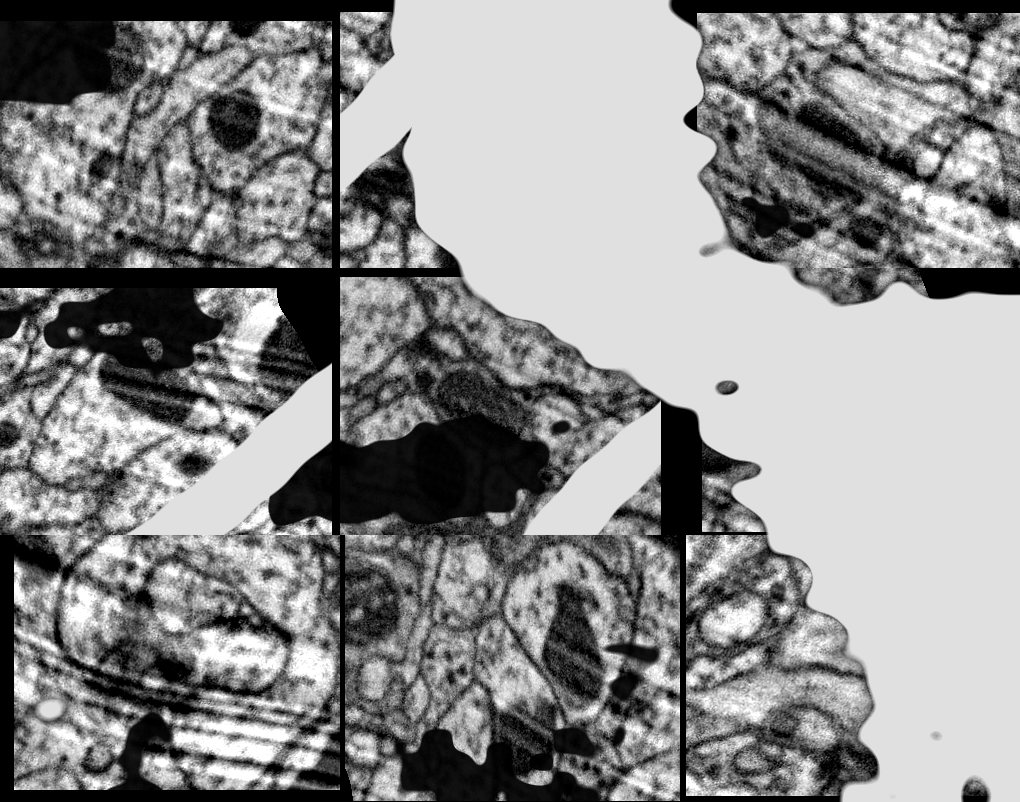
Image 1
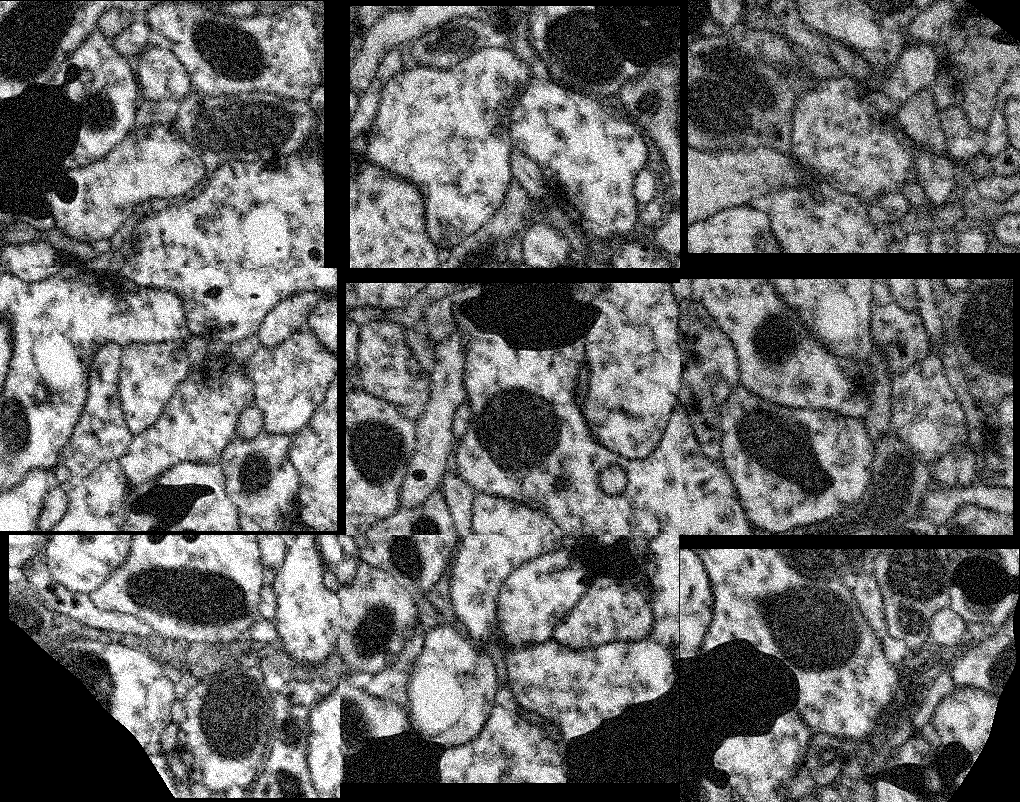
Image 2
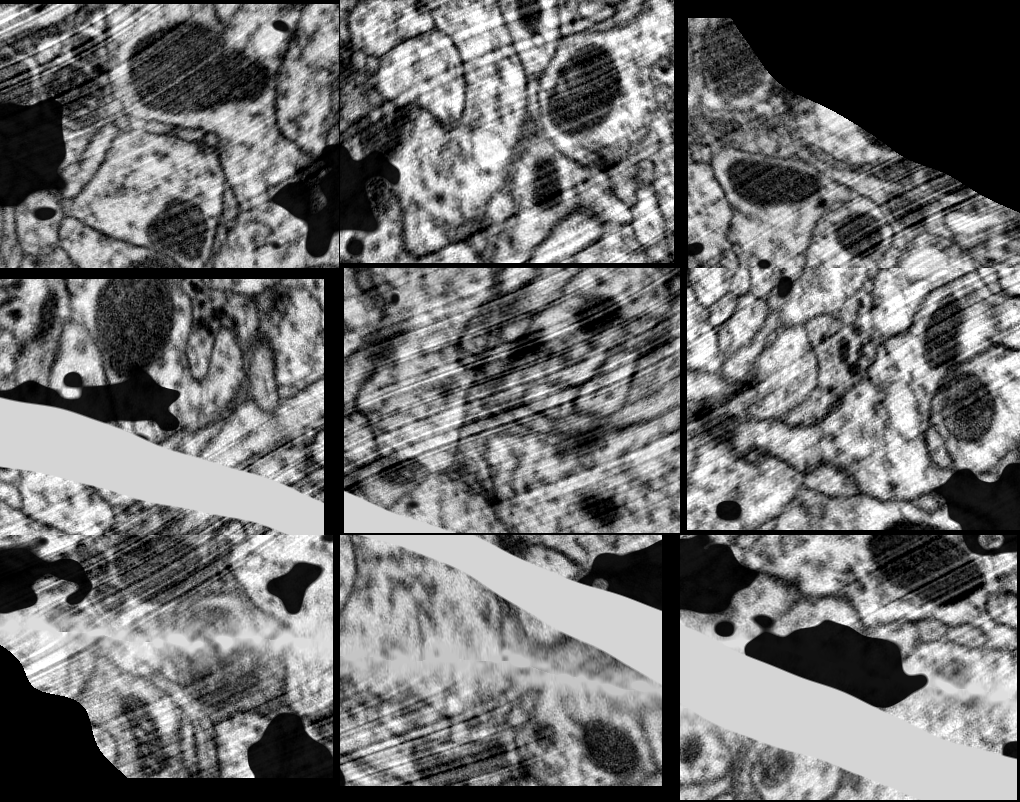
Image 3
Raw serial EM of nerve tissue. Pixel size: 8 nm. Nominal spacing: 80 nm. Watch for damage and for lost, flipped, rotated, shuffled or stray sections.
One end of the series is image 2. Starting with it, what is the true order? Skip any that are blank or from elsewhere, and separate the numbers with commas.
2, 1, 3

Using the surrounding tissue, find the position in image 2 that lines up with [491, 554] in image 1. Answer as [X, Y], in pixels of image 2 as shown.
[913, 460]

